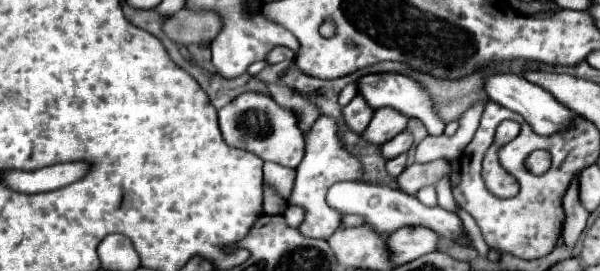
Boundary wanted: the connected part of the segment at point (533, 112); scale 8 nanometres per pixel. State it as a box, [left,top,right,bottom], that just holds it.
[486,75,580,133]

